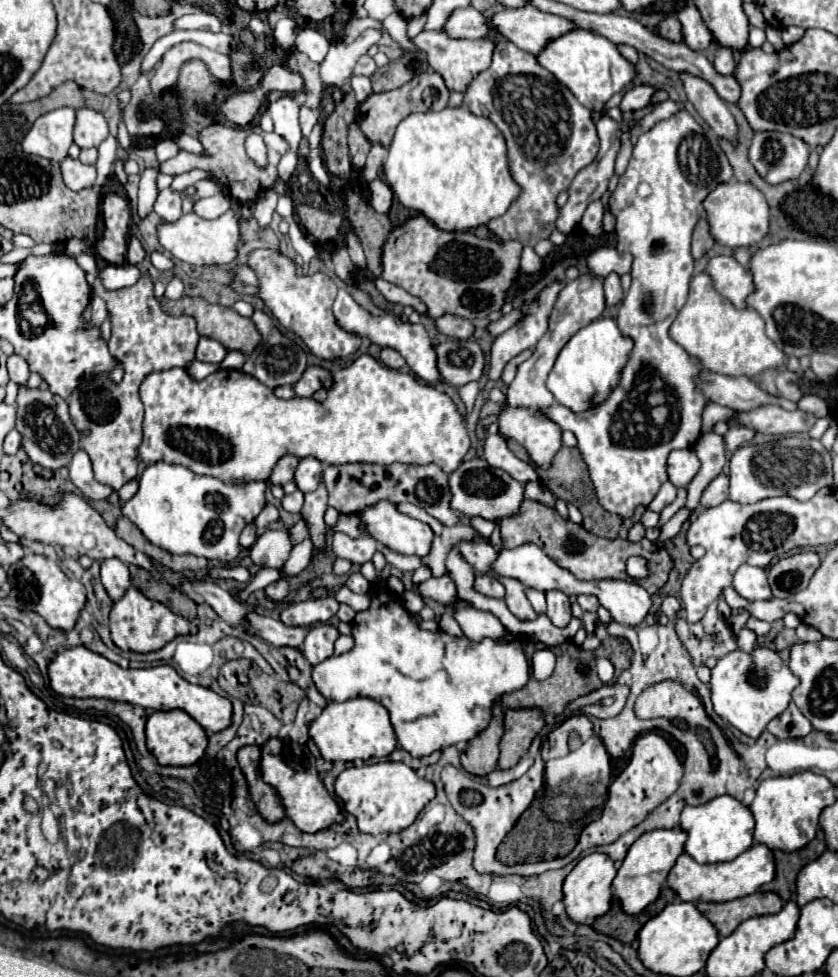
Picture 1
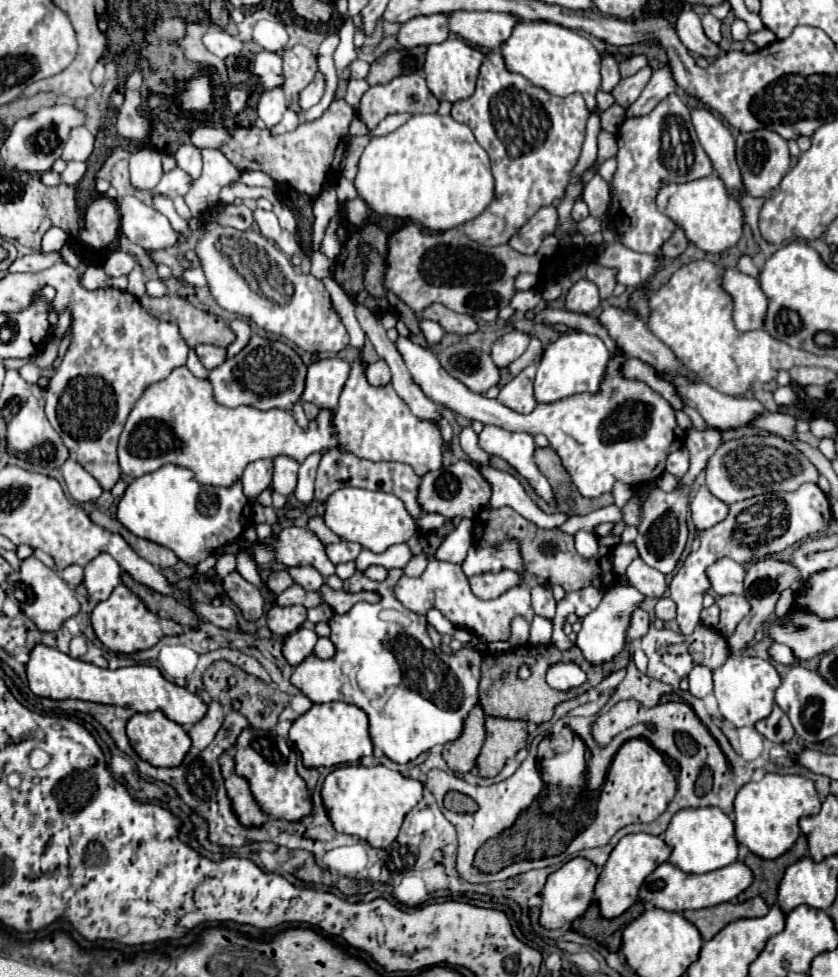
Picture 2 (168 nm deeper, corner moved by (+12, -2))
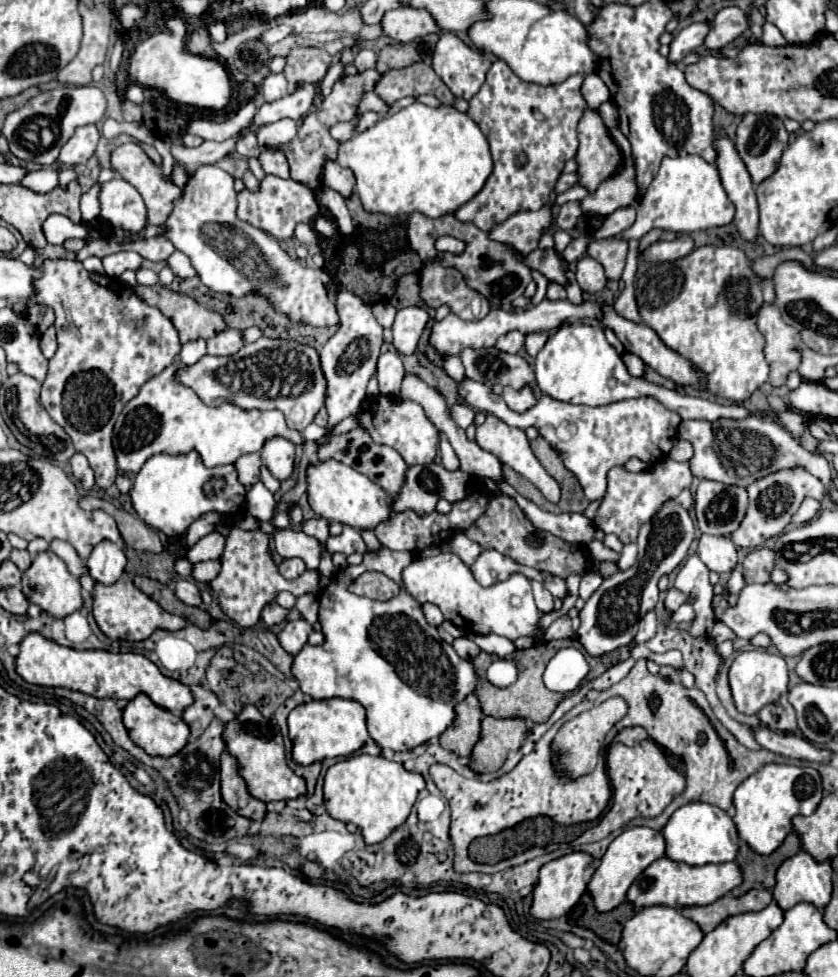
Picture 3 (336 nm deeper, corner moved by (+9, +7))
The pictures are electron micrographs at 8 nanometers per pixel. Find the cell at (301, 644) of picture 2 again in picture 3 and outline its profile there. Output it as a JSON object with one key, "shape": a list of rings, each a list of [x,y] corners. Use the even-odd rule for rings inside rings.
{"shape":[[[299,618],[299,620],[287,622],[277,638],[279,638],[279,644],[283,646],[283,650],[287,654],[295,656],[307,644],[309,634],[311,634],[311,624],[307,620],[303,620],[303,618]]]}

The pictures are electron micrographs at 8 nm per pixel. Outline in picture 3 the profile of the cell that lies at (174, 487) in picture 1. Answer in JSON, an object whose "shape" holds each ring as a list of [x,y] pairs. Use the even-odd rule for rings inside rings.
{"shape":[[[195,450],[177,456],[151,456],[135,476],[129,496],[139,518],[163,534],[183,534],[195,518],[211,510],[223,514],[223,520],[229,524],[235,524],[245,512],[245,486],[239,484],[235,466],[225,464],[207,468]]]}

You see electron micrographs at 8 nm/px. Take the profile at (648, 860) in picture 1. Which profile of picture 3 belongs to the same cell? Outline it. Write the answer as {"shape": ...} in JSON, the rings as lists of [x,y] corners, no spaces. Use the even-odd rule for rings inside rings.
{"shape":[[[633,826],[633,828],[627,828],[625,832],[621,832],[607,848],[605,856],[601,858],[593,878],[589,880],[587,884],[587,890],[591,892],[593,896],[593,902],[595,902],[595,908],[599,912],[609,912],[613,908],[617,908],[623,900],[625,900],[625,894],[631,886],[631,882],[651,864],[655,862],[657,858],[665,856],[665,838],[661,832],[657,830],[651,830],[651,828],[645,828],[645,826]]]}

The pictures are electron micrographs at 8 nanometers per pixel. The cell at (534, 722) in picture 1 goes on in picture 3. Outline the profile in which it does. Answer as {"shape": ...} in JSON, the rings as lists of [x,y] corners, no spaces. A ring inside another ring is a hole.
{"shape":[[[483,718],[481,738],[473,748],[469,768],[477,774],[495,772],[503,766],[509,750],[519,750],[525,742],[527,726],[521,718]]]}

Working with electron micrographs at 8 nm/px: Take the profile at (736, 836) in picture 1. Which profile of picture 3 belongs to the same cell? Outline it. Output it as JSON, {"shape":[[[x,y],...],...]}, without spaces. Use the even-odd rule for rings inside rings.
{"shape":[[[691,802],[673,812],[667,826],[663,828],[665,836],[665,856],[675,862],[685,862],[689,866],[705,866],[705,864],[723,864],[731,862],[739,850],[739,836],[735,830],[735,822],[727,816],[725,810],[705,804]]]}

